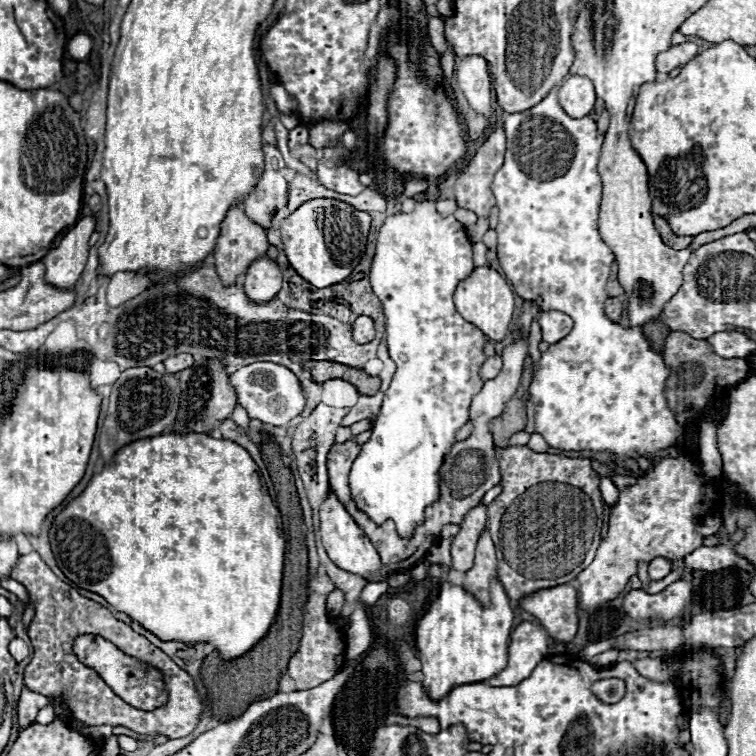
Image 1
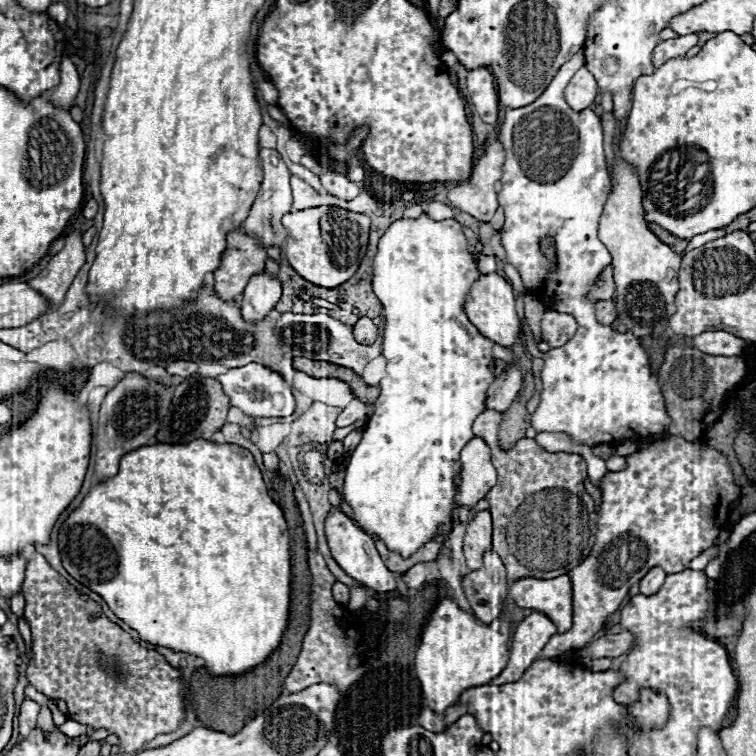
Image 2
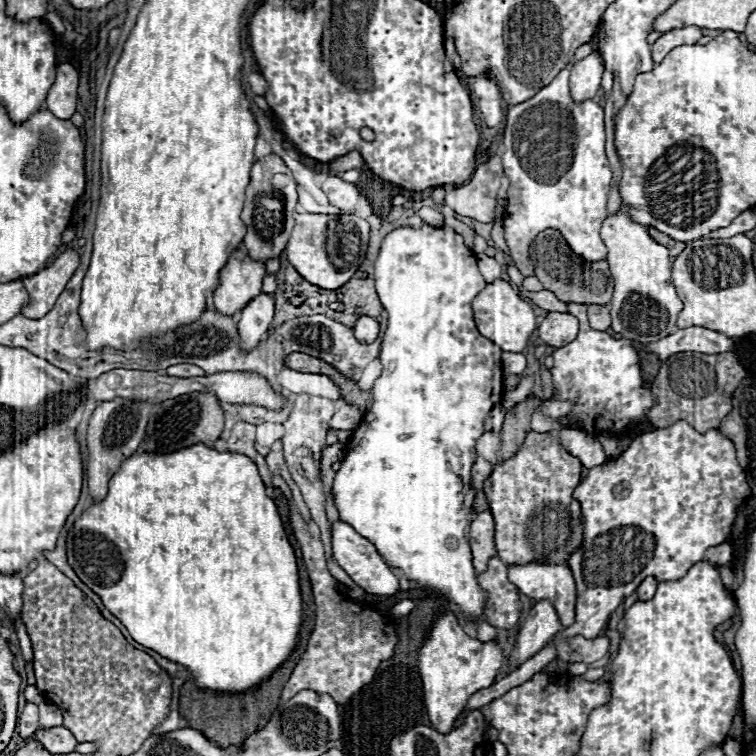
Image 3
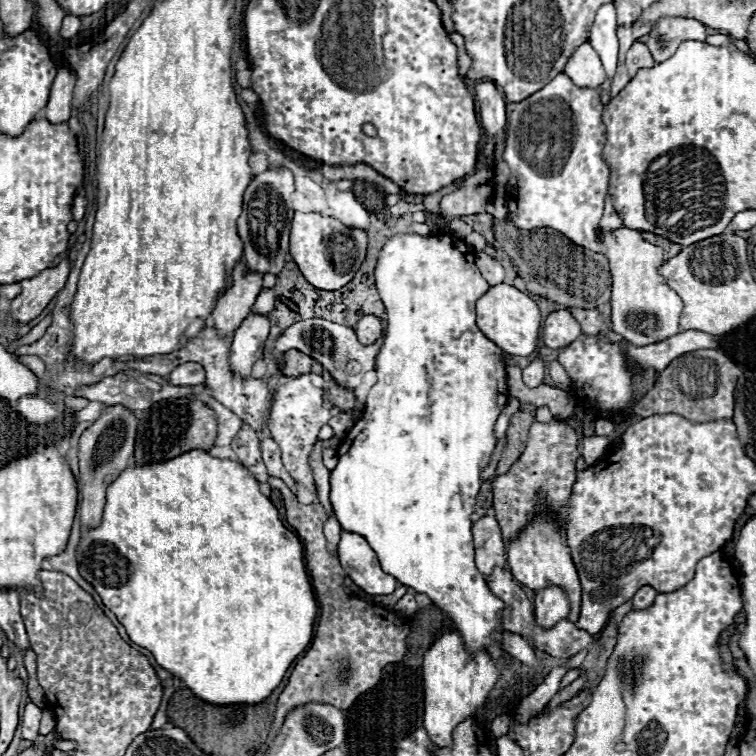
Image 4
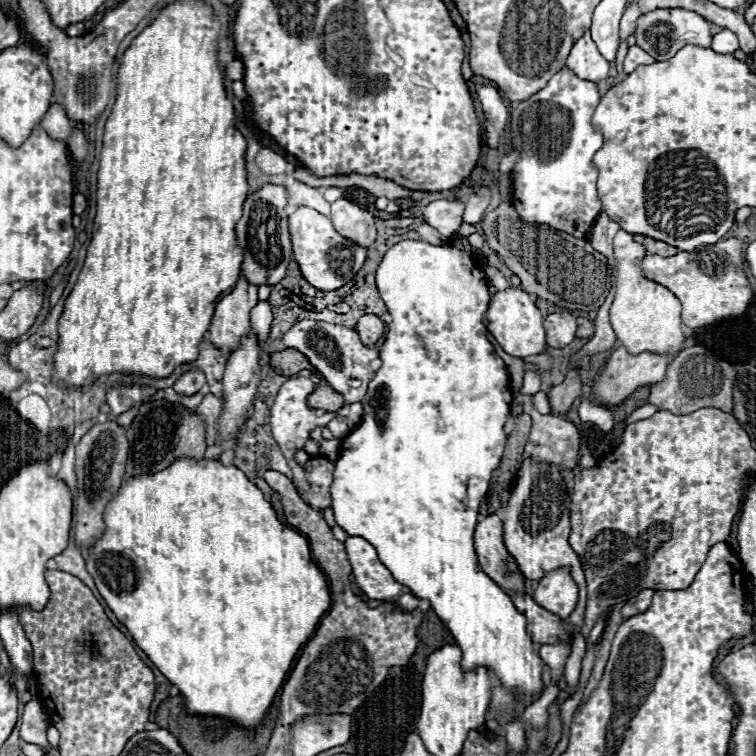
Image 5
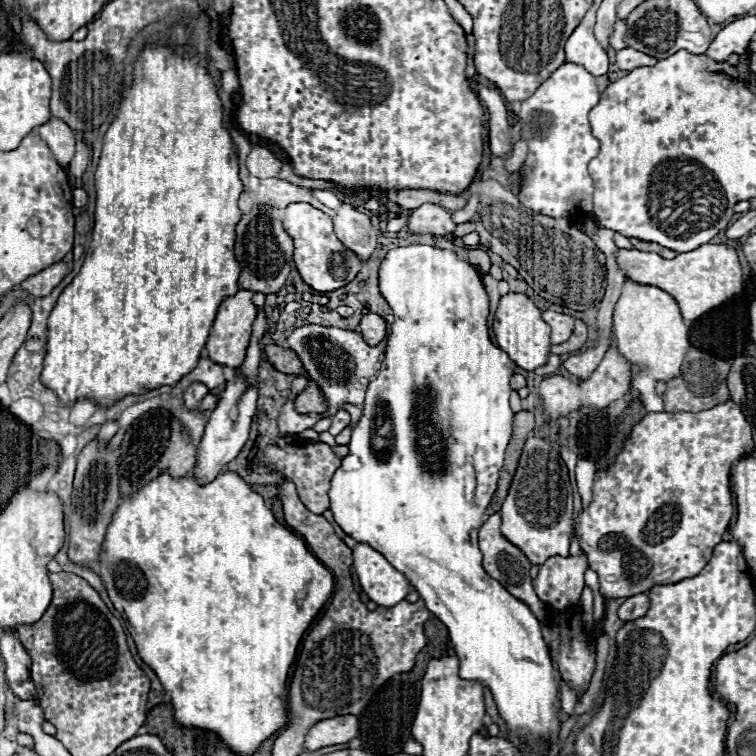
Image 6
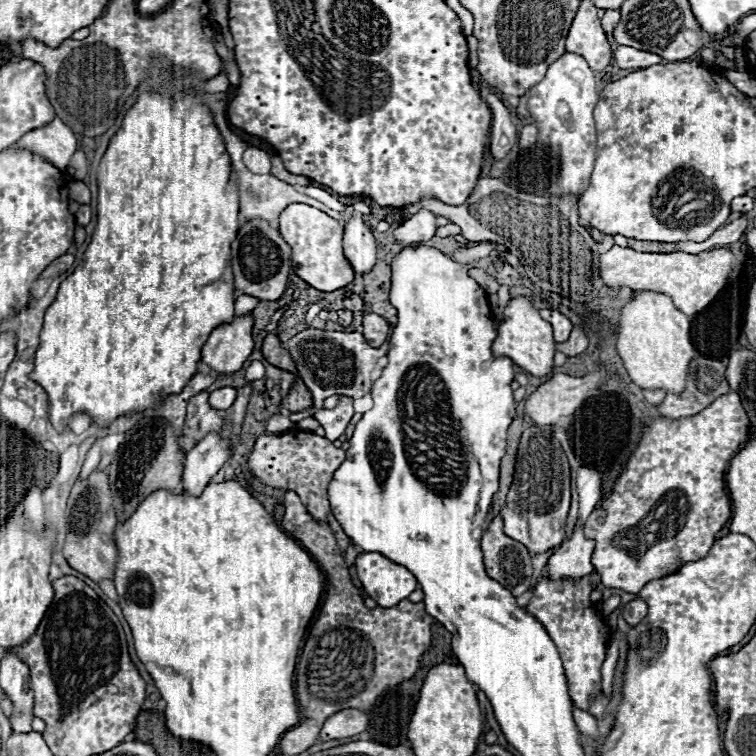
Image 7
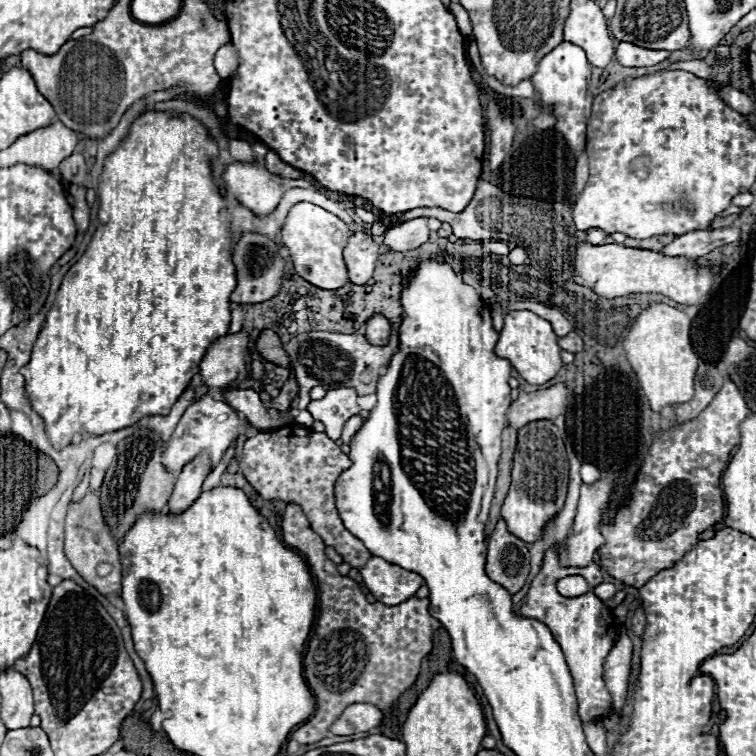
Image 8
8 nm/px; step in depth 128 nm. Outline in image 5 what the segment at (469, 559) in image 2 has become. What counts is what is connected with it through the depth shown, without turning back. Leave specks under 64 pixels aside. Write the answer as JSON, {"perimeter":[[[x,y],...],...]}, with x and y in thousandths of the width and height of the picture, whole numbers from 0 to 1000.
{"perimeter":[[[643,683],[632,690],[627,704],[627,725],[632,733],[635,751],[667,780],[690,783],[693,762],[685,754],[685,746],[672,733],[664,714],[664,688],[659,683]]]}

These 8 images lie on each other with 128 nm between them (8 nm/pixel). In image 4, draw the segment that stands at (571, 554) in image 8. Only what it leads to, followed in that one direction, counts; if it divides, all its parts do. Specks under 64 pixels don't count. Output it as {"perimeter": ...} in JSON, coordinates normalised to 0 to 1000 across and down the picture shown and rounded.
{"perimeter":[[[730,775],[730,778],[720,778],[709,783],[706,812],[709,812],[712,828],[717,831],[735,828],[741,820],[751,815],[751,807],[754,807],[754,799],[751,799],[746,780]]]}

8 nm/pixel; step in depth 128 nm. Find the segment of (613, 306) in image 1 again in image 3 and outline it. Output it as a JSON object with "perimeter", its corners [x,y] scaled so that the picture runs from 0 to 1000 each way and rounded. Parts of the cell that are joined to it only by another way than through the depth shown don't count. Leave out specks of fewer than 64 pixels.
{"perimeter":[[[780,402],[778,405],[778,421],[780,431],[786,437],[802,437],[807,434],[807,402]]]}

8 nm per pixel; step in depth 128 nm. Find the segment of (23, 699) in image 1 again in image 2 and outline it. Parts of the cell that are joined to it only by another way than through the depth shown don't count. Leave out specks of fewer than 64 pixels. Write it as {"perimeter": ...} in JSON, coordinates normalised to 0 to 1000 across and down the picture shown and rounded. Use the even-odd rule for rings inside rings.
{"perimeter":[[[32,926],[26,934],[26,944],[24,944],[24,958],[26,958],[26,974],[37,974],[37,968],[42,968],[42,963],[48,963],[48,947],[53,942],[53,931],[45,926]],[[63,926],[61,934],[69,939],[74,960],[79,960],[79,958],[85,958],[90,952],[90,937],[87,937],[87,931],[82,926]]]}

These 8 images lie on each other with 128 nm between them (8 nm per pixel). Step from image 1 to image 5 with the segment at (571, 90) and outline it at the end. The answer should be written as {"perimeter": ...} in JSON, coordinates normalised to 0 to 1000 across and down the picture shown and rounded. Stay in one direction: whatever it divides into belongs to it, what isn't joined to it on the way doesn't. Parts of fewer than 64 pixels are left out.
{"perimeter":[[[778,42],[767,53],[759,56],[749,87],[765,103],[772,103],[780,108],[794,108],[794,106],[804,103],[804,93],[807,93],[807,85],[794,74],[794,69],[791,69],[788,58],[783,56],[783,50],[778,48]]]}

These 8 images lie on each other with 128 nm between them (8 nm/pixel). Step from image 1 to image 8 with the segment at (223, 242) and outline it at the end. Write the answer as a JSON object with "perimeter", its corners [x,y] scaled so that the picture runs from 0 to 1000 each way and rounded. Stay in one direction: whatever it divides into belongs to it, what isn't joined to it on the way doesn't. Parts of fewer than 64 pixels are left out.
{"perimeter":[[[328,439],[299,442],[278,455],[265,481],[265,497],[272,513],[302,513],[328,497],[325,489]]]}

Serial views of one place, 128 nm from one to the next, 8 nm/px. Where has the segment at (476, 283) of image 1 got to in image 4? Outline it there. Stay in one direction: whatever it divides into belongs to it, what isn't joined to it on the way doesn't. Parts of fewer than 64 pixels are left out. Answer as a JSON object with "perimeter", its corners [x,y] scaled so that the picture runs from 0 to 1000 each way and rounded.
{"perimeter":[[[656,376],[630,399],[632,434],[667,466],[683,471],[701,471],[709,463],[714,439],[714,410],[709,399],[675,376]]]}

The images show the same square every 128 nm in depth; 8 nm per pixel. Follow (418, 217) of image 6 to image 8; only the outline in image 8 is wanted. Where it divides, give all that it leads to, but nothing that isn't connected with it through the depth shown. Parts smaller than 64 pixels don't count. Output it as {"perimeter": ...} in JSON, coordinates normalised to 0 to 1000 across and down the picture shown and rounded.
{"perimeter":[[[545,288],[537,291],[516,304],[511,304],[508,310],[508,323],[516,325],[521,333],[537,333],[545,328],[553,328],[556,323],[561,323],[569,312],[569,302],[566,302],[566,291],[563,288]]]}

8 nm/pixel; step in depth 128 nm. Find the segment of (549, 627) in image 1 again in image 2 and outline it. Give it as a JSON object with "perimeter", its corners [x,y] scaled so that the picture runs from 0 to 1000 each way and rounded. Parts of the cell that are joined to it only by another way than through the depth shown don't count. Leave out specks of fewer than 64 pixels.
{"perimeter":[[[749,759],[730,767],[683,767],[672,778],[672,791],[688,804],[722,812],[735,825],[738,839],[757,831],[757,772]]]}

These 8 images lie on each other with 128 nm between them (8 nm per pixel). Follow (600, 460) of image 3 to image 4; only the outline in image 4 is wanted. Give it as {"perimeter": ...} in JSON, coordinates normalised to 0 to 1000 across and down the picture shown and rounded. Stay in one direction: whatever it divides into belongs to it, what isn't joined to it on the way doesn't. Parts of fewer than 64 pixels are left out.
{"perimeter":[[[770,577],[770,579],[765,582],[765,598],[767,598],[770,606],[775,608],[775,614],[783,616],[783,614],[788,614],[791,606],[799,603],[799,595],[804,593],[804,585],[807,585],[807,582],[804,582],[804,579],[796,579],[796,577],[783,577],[783,579]]]}

